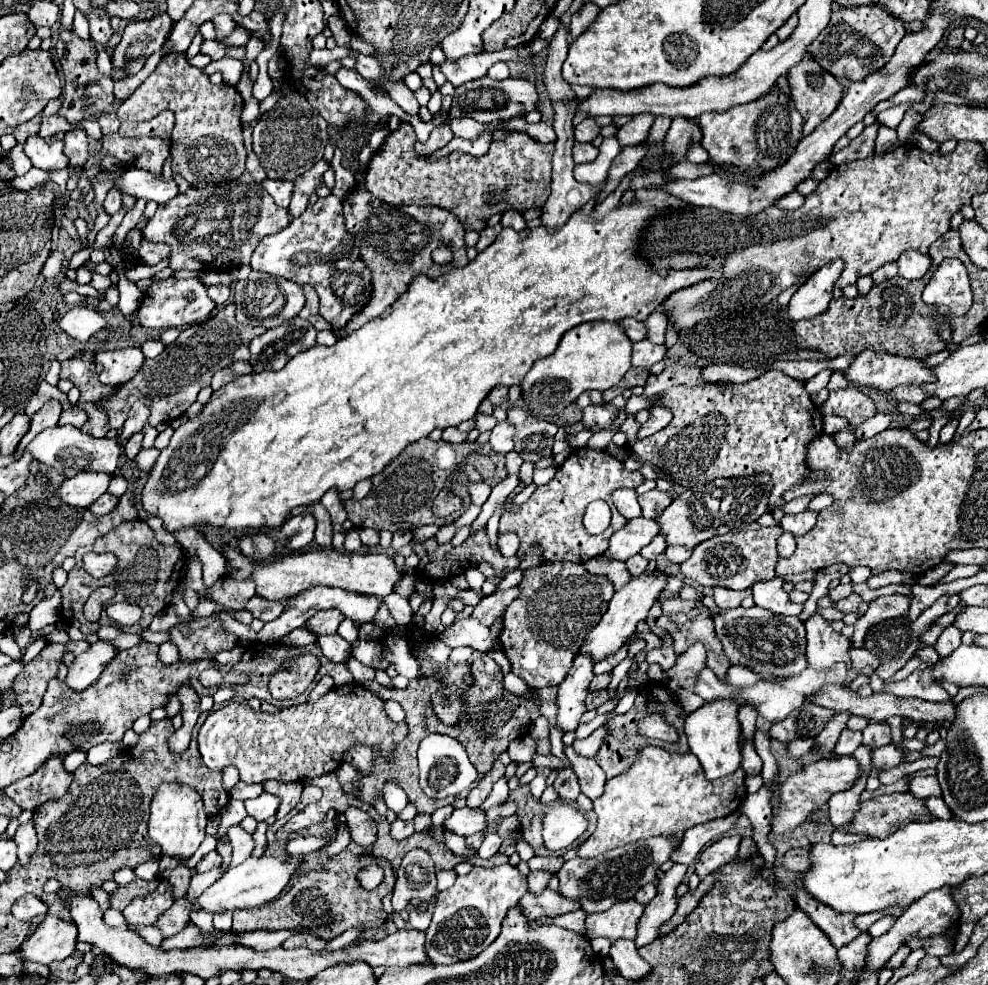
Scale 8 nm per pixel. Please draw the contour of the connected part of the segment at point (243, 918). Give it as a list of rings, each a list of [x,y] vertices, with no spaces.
[[[339,853],[335,857],[329,857],[325,863],[321,863],[321,869],[317,869],[315,873],[307,871],[307,875],[303,873],[303,865],[299,865],[299,873],[295,873],[295,877],[287,883],[287,889],[283,889],[283,893],[275,901],[269,901],[261,907],[235,911],[232,928],[235,931],[281,931],[309,927],[313,933],[323,935],[323,939],[333,939],[349,927],[379,927],[387,921],[387,911],[383,909],[381,899],[393,889],[395,877],[389,863],[377,863],[385,869],[385,879],[373,891],[363,889],[357,881],[357,873],[367,865],[365,861],[361,863],[357,855]]]

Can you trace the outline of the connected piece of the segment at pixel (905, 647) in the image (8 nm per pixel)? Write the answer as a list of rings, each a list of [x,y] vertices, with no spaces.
[[[943,595],[943,597],[939,597],[929,609],[925,609],[915,621],[909,621],[907,617],[897,617],[897,619],[881,621],[879,625],[873,625],[873,627],[867,631],[865,649],[871,651],[871,653],[879,659],[879,667],[875,669],[875,673],[877,673],[879,677],[883,677],[883,679],[889,679],[895,671],[899,671],[899,669],[915,655],[915,651],[923,645],[921,639],[919,639],[921,633],[927,631],[941,615],[953,611],[957,605],[959,605],[959,597],[957,597],[957,595],[951,595],[951,597]]]

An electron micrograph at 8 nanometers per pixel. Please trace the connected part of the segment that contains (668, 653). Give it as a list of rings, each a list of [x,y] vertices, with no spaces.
[[[669,647],[669,649],[653,649],[653,651],[647,653],[647,661],[649,663],[659,663],[663,667],[663,671],[667,671],[671,665],[675,665],[675,659],[677,659],[677,655],[675,655],[673,647]]]

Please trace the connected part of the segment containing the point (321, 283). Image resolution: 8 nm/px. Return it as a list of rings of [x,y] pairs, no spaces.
[[[333,193],[309,203],[307,209],[281,233],[263,237],[251,255],[251,269],[285,277],[300,286],[305,283],[313,285],[321,303],[319,315],[335,329],[343,327],[357,311],[361,311],[371,295],[371,271],[359,259],[353,235],[345,231],[343,203]]]

